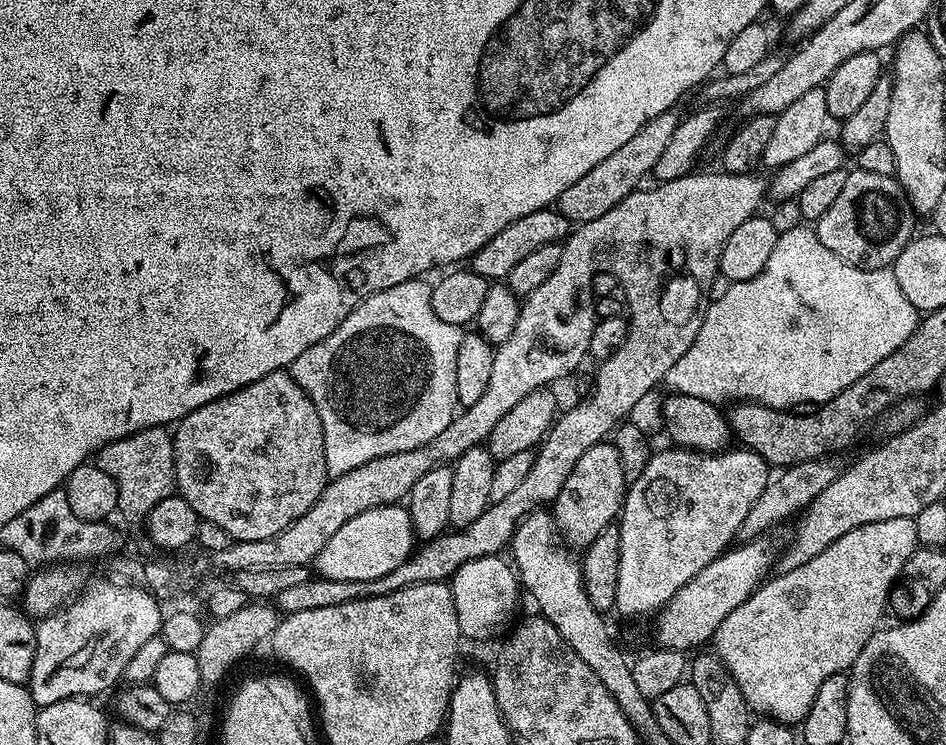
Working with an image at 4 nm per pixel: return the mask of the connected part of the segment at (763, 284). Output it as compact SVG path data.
M801 226L794 230L786 230L777 235L774 242L774 251L770 253L770 262L762 266L762 274L754 274L754 278L746 278L746 282L731 282L729 290L722 298L711 301L705 310L705 317L702 318L702 326L698 329L698 336L694 338L686 354L674 366L667 371L663 380L663 387L668 387L667 391L672 394L690 394L690 398L702 398L709 400L711 404L727 402L751 402L753 404L765 404L771 408L782 408L785 410L795 409L798 402L814 402L822 405L830 398L842 394L862 374L867 374L869 370L874 370L882 358L890 358L910 334L914 334L916 325L922 319L921 313L917 312L915 306L902 294L902 289L898 286L898 278L894 278L891 267L886 268L859 268L850 266L850 262L842 262L834 250L826 250L818 238L815 227Z

